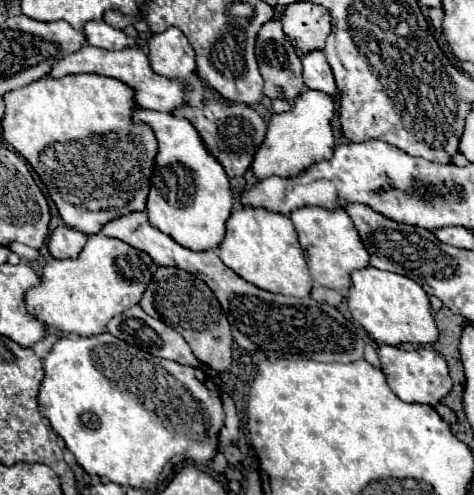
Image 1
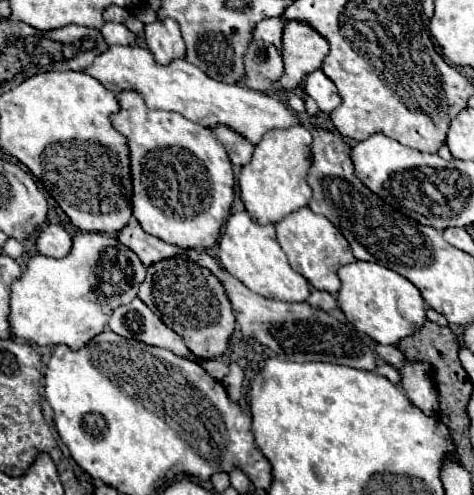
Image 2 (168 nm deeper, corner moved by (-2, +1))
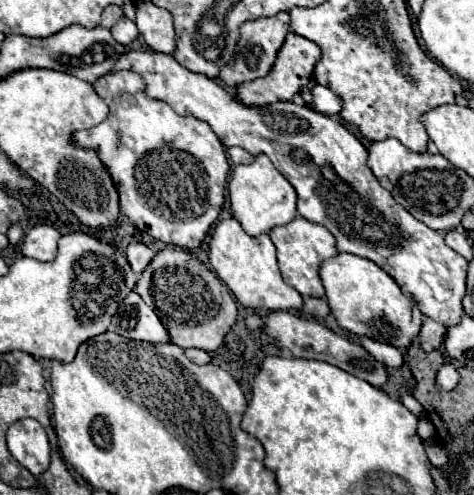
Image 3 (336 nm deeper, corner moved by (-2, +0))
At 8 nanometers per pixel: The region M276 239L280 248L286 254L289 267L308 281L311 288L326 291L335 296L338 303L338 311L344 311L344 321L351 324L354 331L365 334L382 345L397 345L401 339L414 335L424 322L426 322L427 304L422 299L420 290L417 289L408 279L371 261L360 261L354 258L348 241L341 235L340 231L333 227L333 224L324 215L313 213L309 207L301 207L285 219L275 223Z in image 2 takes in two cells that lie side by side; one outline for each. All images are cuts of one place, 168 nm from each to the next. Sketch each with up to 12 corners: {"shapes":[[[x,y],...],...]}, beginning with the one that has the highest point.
{"shapes":[[[301,207],[275,223],[289,267],[337,296],[357,259],[324,215]],[[371,261],[339,267],[338,311],[397,345],[426,322],[408,279]]]}

